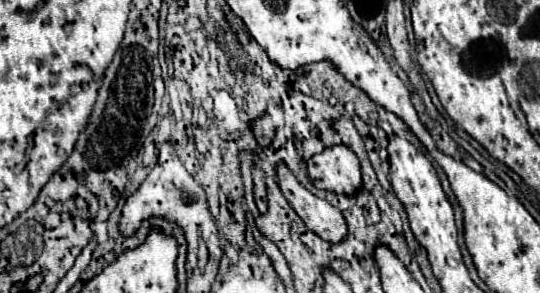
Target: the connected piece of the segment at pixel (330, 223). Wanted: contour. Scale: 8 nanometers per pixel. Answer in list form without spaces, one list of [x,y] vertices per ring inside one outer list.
[[[284,163],[276,165],[276,179],[282,195],[286,197],[290,207],[302,217],[308,229],[312,229],[316,235],[330,243],[336,243],[340,241],[340,237],[344,237],[348,229],[344,225],[342,213],[328,201],[304,189]]]

